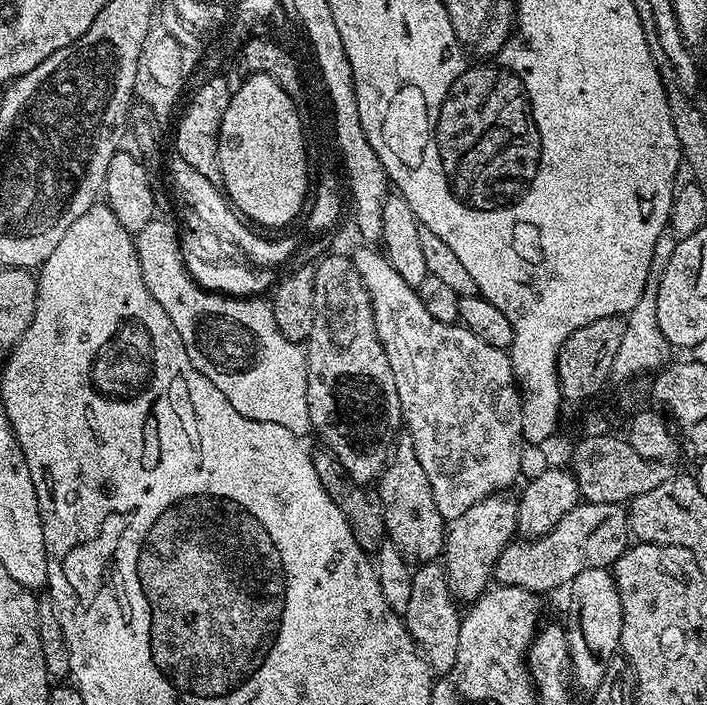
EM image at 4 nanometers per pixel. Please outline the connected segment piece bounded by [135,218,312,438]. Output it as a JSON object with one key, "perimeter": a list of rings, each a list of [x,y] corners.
{"perimeter":[[[153,218],[135,237],[142,278],[150,294],[170,314],[174,330],[190,354],[190,362],[206,374],[238,414],[258,422],[286,426],[296,436],[307,437],[312,423],[306,402],[308,353],[303,343],[287,340],[278,330],[271,303],[264,298],[225,296],[208,292],[193,280],[180,253],[180,233],[168,220]]]}

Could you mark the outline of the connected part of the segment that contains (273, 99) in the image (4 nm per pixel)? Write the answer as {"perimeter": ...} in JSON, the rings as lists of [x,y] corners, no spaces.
{"perimeter":[[[253,72],[240,85],[235,85],[234,91],[229,98],[229,105],[226,112],[222,115],[224,123],[224,140],[220,140],[220,164],[225,167],[227,177],[230,178],[233,185],[233,195],[236,195],[238,201],[242,201],[242,205],[238,210],[242,212],[249,220],[252,220],[256,226],[261,229],[283,229],[283,224],[288,224],[300,212],[300,207],[304,204],[304,195],[306,197],[310,192],[310,184],[308,188],[308,156],[304,153],[306,143],[304,141],[304,128],[300,124],[299,114],[297,112],[297,104],[286,94],[286,90],[282,90],[282,86],[278,86],[278,82],[274,82],[274,78],[270,78],[261,72]]]}

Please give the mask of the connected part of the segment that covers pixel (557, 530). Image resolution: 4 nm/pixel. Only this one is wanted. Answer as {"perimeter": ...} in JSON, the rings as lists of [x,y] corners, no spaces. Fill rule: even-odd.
{"perimeter":[[[581,502],[570,510],[545,536],[527,542],[507,544],[496,560],[494,580],[497,585],[518,586],[527,592],[545,594],[571,585],[582,570],[611,569],[613,562],[630,546],[627,511],[619,504]]]}

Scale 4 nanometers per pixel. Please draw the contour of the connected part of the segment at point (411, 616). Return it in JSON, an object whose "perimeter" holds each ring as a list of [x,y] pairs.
{"perimeter":[[[443,563],[421,564],[413,571],[410,603],[402,613],[402,619],[413,642],[424,655],[424,661],[436,674],[448,672],[450,666],[454,666],[454,658],[458,658],[458,630],[462,612],[456,607],[458,601],[448,584],[448,573],[445,572]]]}

